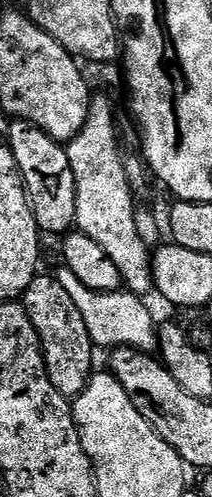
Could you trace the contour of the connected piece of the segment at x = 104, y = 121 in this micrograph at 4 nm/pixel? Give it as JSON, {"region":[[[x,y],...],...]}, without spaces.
{"region":[[[91,103],[90,113],[81,130],[66,144],[69,167],[73,170],[77,193],[75,225],[78,232],[86,235],[113,260],[121,273],[123,289],[136,295],[151,293],[151,258],[148,242],[138,235],[135,223],[137,203],[131,199],[131,187],[125,159],[119,155],[117,133],[113,125],[110,104],[102,107]]]}

